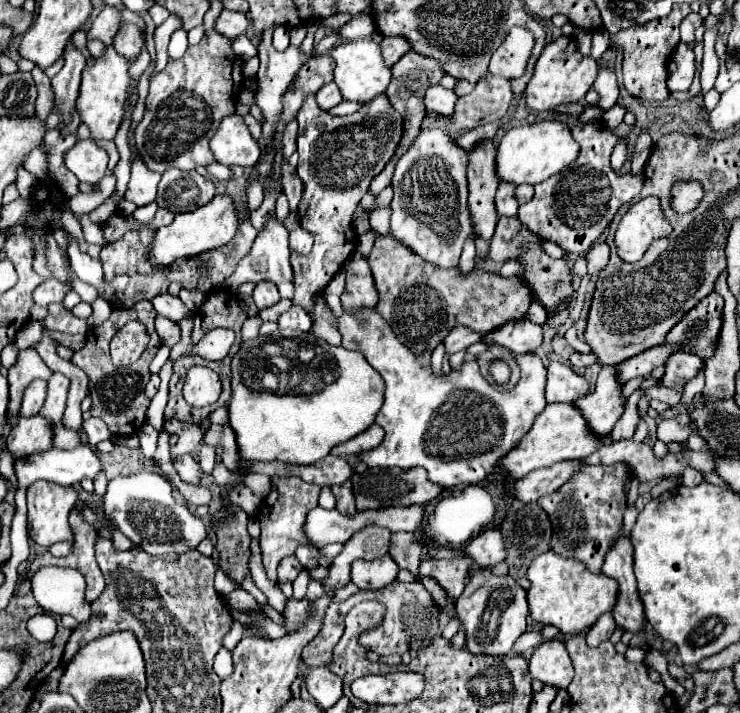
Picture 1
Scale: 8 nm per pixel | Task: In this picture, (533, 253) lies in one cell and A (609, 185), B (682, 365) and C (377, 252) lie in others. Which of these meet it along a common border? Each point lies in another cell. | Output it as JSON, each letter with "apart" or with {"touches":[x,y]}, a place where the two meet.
{"A":{"touches":[528,228]},"B":"apart","C":{"touches":[528,288]}}

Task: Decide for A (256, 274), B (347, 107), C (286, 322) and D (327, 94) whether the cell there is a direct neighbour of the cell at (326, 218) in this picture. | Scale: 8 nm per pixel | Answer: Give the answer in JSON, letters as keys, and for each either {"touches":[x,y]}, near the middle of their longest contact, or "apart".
{"A":{"touches":[293,277]},"B":{"touches":[346,114]},"C":{"touches":[301,306]},"D":{"touches":[318,104]}}

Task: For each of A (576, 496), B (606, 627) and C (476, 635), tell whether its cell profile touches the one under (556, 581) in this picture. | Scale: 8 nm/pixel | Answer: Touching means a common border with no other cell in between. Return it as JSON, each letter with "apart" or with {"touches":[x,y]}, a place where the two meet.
{"A":{"touches":[576,559]},"B":{"touches":[597,619]},"C":{"touches":[527,602]}}

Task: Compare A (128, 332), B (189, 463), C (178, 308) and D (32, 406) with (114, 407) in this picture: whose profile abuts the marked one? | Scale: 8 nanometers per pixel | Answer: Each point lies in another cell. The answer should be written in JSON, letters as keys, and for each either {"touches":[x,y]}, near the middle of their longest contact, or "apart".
{"A":{"touches":[118,330]},"B":"apart","C":{"touches":[153,307]},"D":"apart"}

